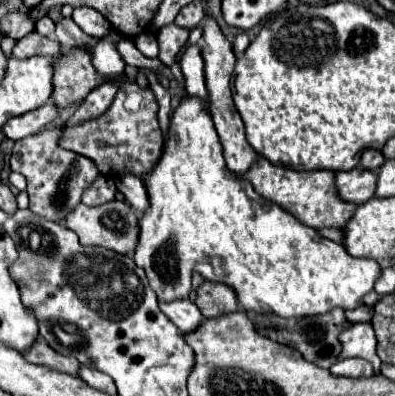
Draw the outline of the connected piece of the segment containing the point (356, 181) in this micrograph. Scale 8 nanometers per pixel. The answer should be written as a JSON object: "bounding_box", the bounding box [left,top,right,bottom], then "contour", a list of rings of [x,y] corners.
{"bounding_box":[336,167,376,205],"contour":[[[354,167],[350,171],[340,171],[336,173],[336,189],[340,199],[362,205],[374,195],[376,173],[364,171],[360,167]]]}

